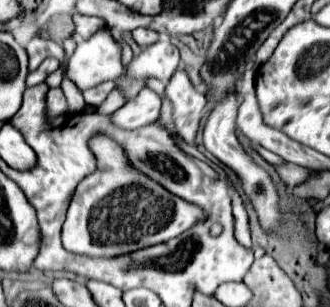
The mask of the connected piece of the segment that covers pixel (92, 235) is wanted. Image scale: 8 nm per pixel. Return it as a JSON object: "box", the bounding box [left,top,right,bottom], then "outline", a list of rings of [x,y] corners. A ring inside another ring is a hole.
{"box":[63,135,207,257],"outline":[[[93,135],[89,139],[89,151],[93,151],[97,169],[79,183],[71,199],[63,225],[63,245],[69,251],[93,257],[125,255],[141,247],[165,243],[207,219],[207,213],[201,207],[179,199],[135,169],[129,163],[125,149],[109,135]]]}

